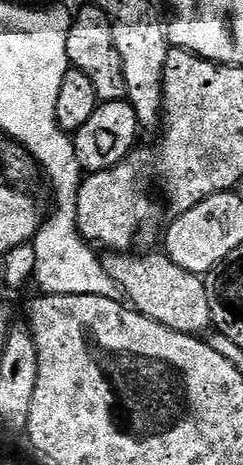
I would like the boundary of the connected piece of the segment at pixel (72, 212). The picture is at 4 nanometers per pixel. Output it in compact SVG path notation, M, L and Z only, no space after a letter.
M74 192L67 194L67 206L61 202L52 213L48 213L45 222L35 233L31 245L36 253L33 280L43 294L93 295L105 296L106 299L122 299L122 291L105 272L102 259L93 254L94 249L83 239L79 231L77 196Z

